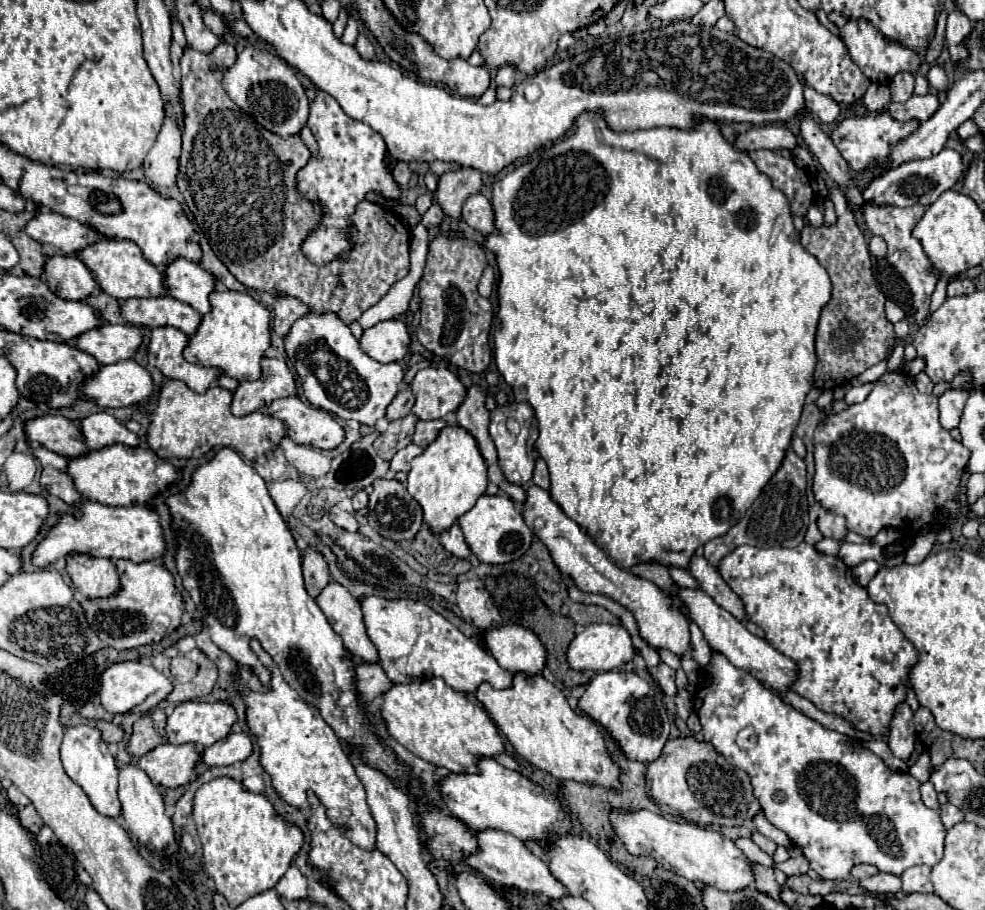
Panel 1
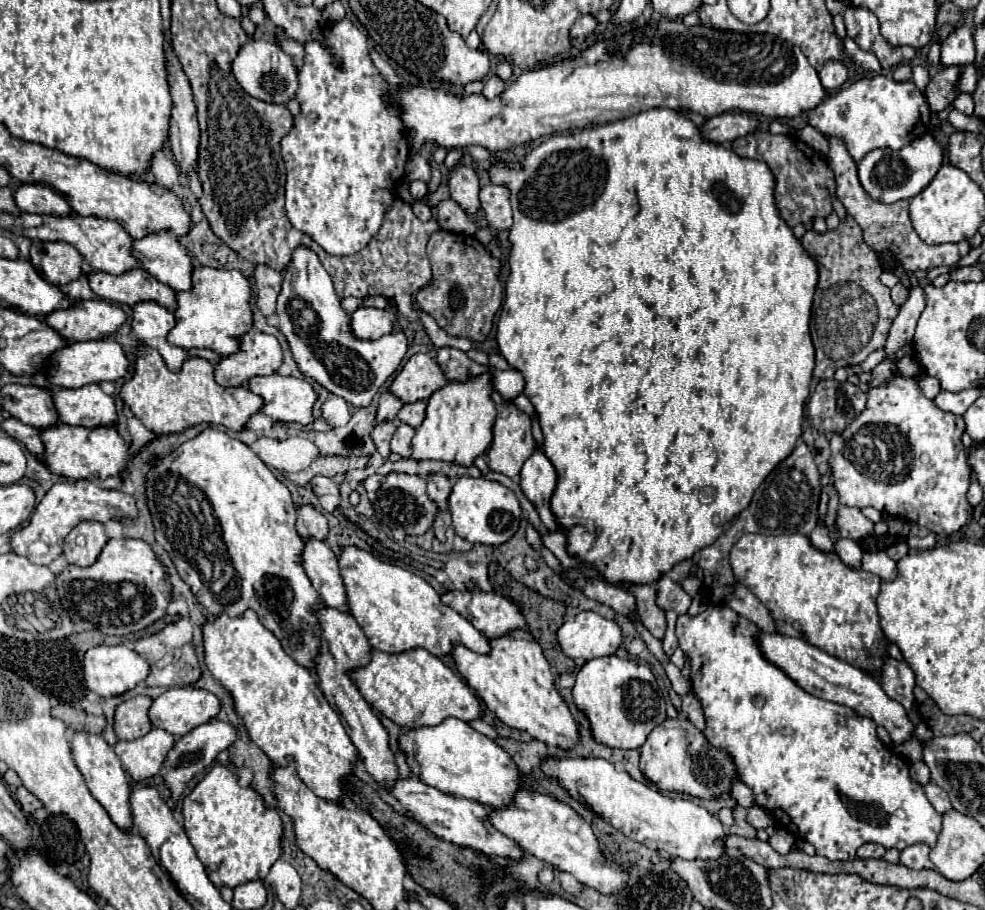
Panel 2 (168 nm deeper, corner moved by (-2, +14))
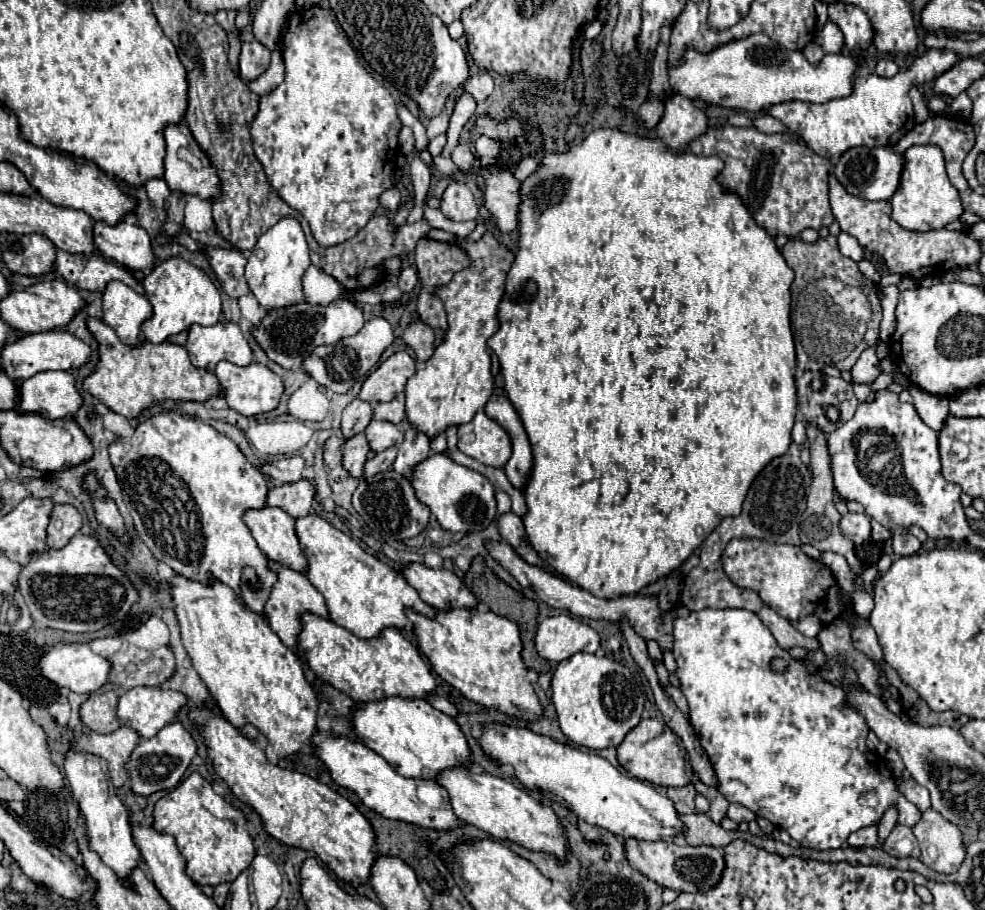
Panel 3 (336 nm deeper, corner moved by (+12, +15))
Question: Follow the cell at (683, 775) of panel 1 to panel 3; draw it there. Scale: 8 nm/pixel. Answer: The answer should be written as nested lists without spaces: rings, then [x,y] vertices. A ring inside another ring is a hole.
[[[643,719],[637,727],[633,727],[623,743],[617,747],[617,761],[619,765],[633,777],[641,781],[649,781],[653,785],[663,785],[663,787],[683,787],[691,783],[691,771],[687,757],[681,749],[679,739],[675,733],[659,719]]]

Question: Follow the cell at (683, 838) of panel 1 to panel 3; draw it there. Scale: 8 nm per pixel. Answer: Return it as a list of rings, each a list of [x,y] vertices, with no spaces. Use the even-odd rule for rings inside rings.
[[[485,723],[479,745],[489,759],[497,765],[513,765],[515,779],[529,791],[535,787],[545,791],[553,801],[571,809],[579,819],[589,825],[603,827],[617,837],[637,837],[645,841],[673,841],[681,835],[683,825],[673,803],[659,795],[651,785],[627,777],[617,771],[607,759],[589,755],[565,743],[553,741],[547,735],[539,735],[527,727]]]

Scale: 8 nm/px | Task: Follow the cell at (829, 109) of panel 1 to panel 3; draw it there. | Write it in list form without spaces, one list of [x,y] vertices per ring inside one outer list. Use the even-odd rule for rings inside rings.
[[[811,41],[811,43],[803,49],[803,55],[807,57],[809,63],[817,63],[817,61],[821,61],[821,57],[823,57],[823,49],[821,49],[815,41]]]

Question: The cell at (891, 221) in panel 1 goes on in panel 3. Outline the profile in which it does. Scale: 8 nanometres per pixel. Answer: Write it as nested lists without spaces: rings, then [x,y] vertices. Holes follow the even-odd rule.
[[[875,347],[865,349],[865,353],[861,353],[859,361],[851,369],[851,383],[869,385],[879,377],[879,373],[881,373],[881,369],[879,369],[879,359],[875,355]]]

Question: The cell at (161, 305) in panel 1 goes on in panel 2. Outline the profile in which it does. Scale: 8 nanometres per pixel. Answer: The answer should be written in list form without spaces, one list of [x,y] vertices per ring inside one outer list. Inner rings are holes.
[[[131,270],[121,276],[95,272],[89,276],[91,290],[109,302],[119,302],[127,306],[135,306],[139,302],[157,302],[167,310],[177,310],[177,292],[167,284],[159,282],[147,270]]]

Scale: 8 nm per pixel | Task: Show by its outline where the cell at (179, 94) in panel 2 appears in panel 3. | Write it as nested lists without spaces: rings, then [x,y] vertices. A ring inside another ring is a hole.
[[[167,125],[165,127],[165,141],[167,141],[167,155],[165,155],[165,183],[171,191],[181,195],[195,195],[199,199],[211,201],[221,197],[221,181],[217,169],[213,167],[211,159],[205,157],[203,149],[193,139],[187,125]]]

